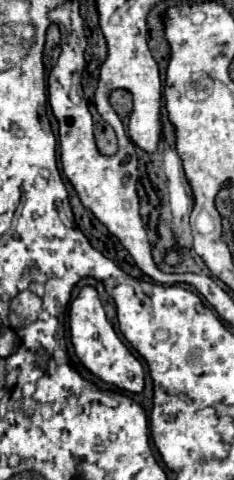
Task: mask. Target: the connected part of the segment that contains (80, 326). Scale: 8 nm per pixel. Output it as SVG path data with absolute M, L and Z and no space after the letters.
M86 285L80 289L76 299L70 303L70 341L74 347L76 357L80 363L98 379L102 379L108 385L114 385L128 393L142 393L144 389L144 369L142 363L128 351L128 347L120 341L114 327L106 319L104 307L98 299L98 293L94 287Z

